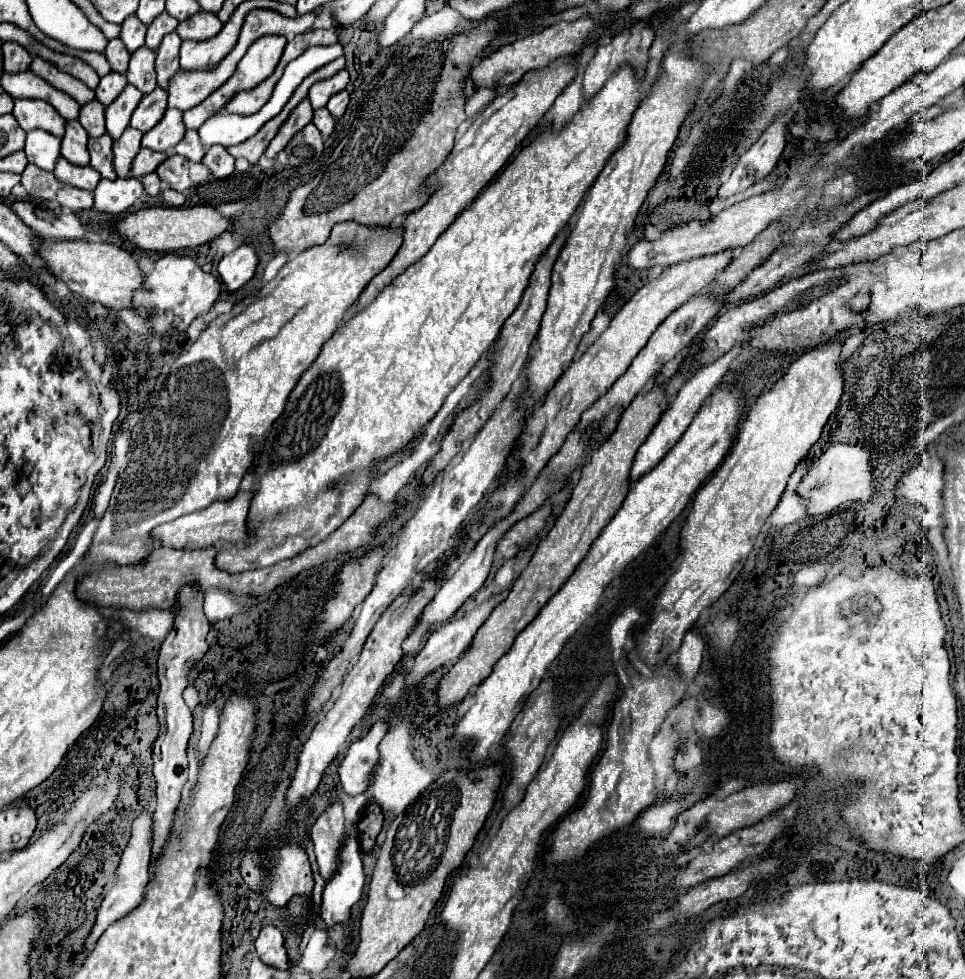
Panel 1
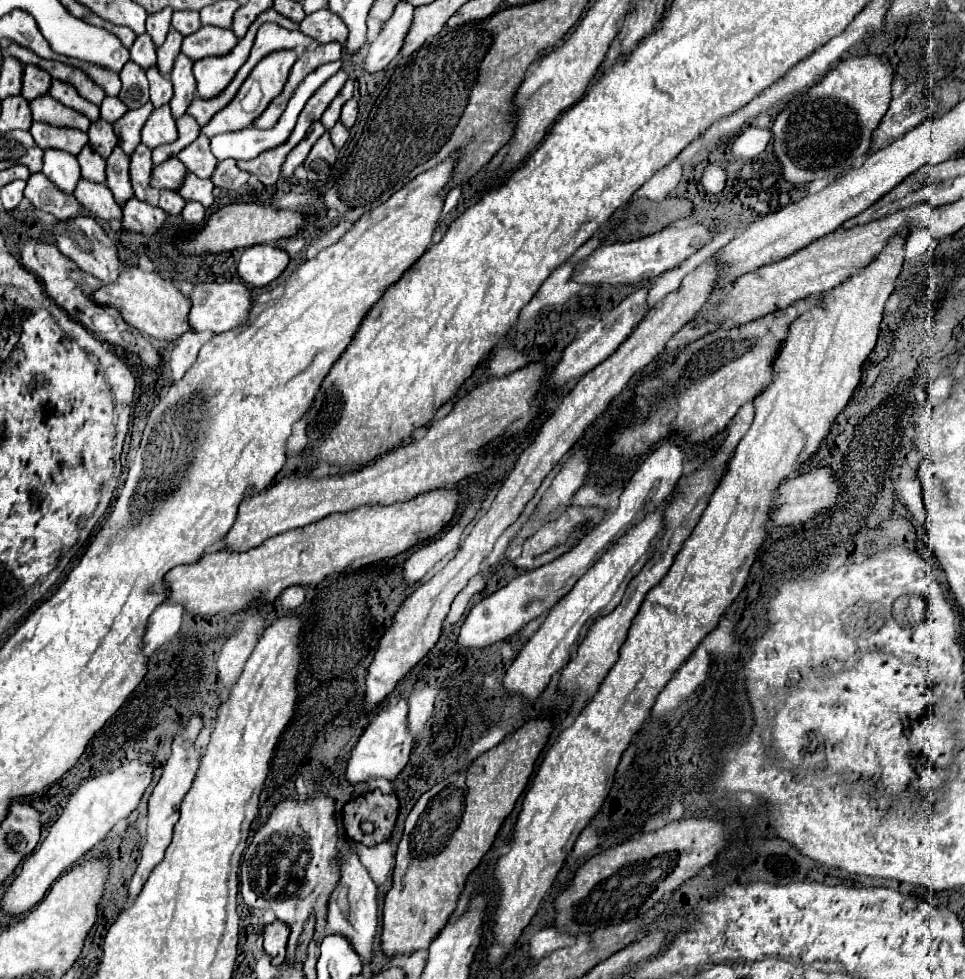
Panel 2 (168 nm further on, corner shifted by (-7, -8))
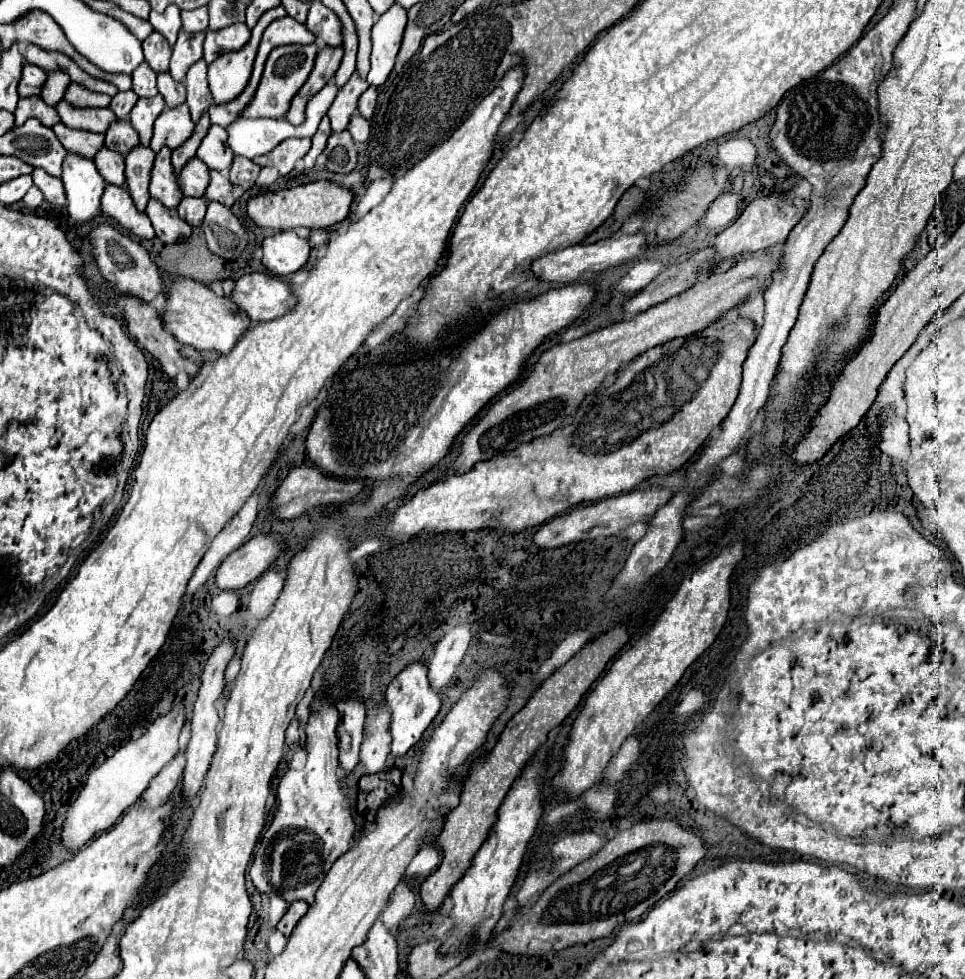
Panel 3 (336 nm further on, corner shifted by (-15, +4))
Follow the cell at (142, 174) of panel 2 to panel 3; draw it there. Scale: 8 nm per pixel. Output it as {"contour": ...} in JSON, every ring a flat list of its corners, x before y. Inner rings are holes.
{"contour":[[162,148,156,154,152,180,150,180,150,194,158,202,162,202,168,210,176,210,180,204,180,198,184,196,178,182,176,182,176,174,172,170,170,148]]}

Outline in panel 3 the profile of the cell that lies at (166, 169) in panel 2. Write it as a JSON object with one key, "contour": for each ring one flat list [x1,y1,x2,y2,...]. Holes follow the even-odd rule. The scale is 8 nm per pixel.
{"contour":[[192,158,184,166,184,172,178,174,178,182,182,186,184,196,202,198,208,188,208,168,204,168,204,162,200,162,198,158]]}

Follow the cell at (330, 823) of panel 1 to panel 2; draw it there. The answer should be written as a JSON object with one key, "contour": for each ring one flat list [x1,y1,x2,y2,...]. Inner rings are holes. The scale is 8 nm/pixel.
{"contour":[[340,850,336,856,336,862,340,864,340,880,336,888,330,894,328,900,328,932,340,932,344,936,350,936,352,946,364,960,372,956,372,942,376,936,378,926,378,888,372,882,368,870,358,860,358,854,354,850]]}

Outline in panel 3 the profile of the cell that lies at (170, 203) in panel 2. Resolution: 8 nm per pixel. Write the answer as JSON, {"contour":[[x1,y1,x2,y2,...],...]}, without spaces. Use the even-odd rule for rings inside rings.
{"contour":[[184,196,176,212,190,226,200,226,202,220,204,220,206,208,208,208,208,202,204,198,188,198,188,196]]}

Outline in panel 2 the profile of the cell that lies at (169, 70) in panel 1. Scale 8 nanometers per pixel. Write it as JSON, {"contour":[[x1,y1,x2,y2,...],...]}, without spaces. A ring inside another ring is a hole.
{"contour":[[178,54,176,62,172,66,170,78,174,84,174,96,170,100,170,108,172,108,172,116,180,118,186,112,186,108,196,92,196,80,192,74,192,60,184,54]]}

